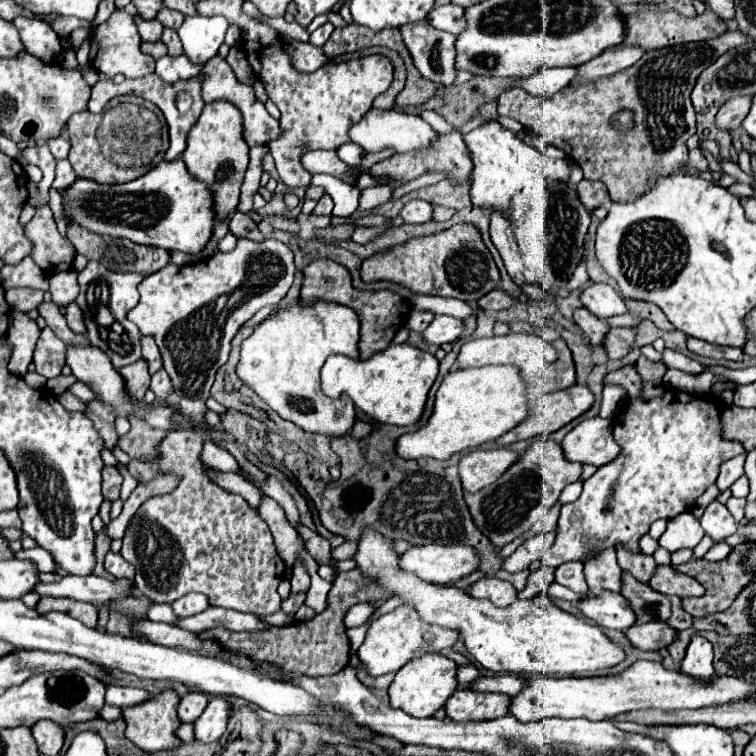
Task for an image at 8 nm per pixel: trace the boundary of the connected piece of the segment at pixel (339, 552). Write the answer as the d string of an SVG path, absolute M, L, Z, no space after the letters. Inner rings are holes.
M345 542L337 548L332 549L332 557L336 560L352 559L357 551L357 543Z

